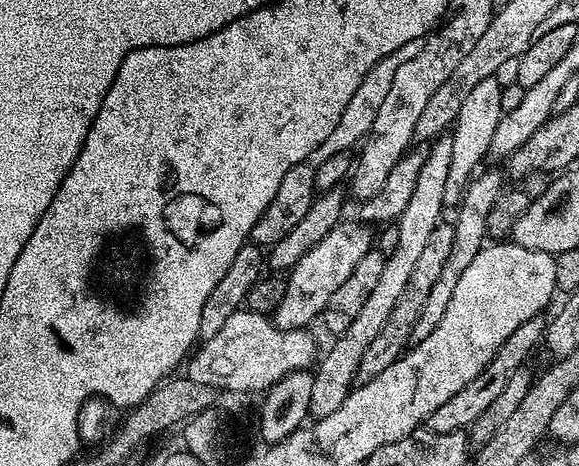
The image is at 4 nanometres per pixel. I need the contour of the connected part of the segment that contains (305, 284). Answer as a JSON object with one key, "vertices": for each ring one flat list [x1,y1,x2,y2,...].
{"vertices":[[343,220,335,225,328,236,314,245,294,268,288,271,285,294,273,315,275,326,282,330,301,330,312,325,311,322,314,319,316,321,328,306,333,293,352,275,358,261,373,248,375,238,373,232,370,232,372,229,359,220,347,221]]}

